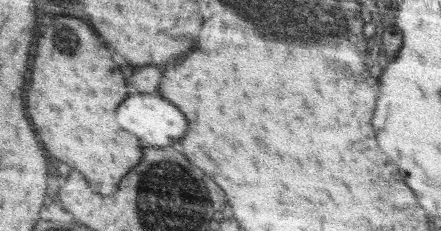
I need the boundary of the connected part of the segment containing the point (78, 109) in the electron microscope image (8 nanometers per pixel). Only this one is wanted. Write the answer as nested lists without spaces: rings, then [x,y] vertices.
[[[75,17],[53,19],[37,39],[37,55],[27,89],[27,113],[45,149],[81,171],[97,194],[115,193],[123,175],[143,155],[139,139],[121,131],[113,119],[113,111],[125,97],[127,89],[119,63],[113,61],[111,51],[95,31]]]

